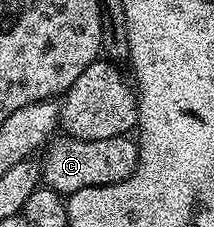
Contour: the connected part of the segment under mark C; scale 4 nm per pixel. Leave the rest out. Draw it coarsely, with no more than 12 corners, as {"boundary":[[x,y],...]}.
{"boundary":[[61,137],[44,148],[44,186],[68,197],[126,179],[137,144]]}

